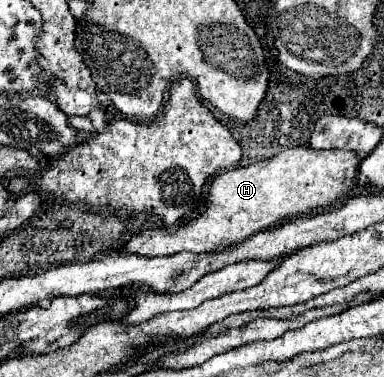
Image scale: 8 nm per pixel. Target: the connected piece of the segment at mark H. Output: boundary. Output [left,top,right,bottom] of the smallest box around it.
[119,148,359,258]

